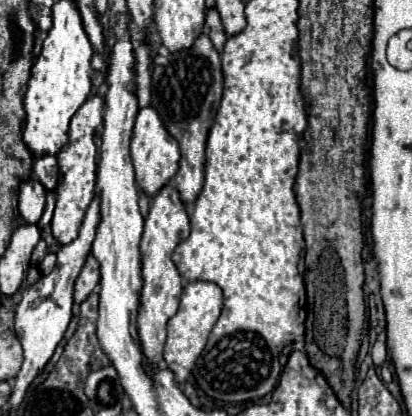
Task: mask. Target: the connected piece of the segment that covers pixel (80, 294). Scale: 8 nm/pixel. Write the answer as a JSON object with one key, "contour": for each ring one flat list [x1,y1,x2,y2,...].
{"contour":[[89,255,75,281,75,303,83,303,95,291,97,283,99,283,99,263,93,259,93,255]]}

